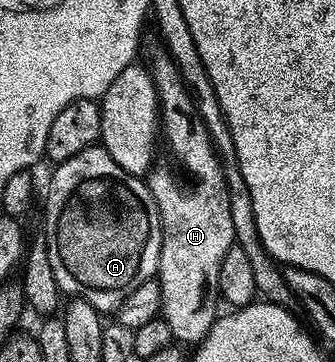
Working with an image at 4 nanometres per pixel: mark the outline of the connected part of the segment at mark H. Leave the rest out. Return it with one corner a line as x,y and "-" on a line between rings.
163,54
154,60
154,68
152,67
152,75
154,77
154,86
158,90
158,115
160,117
160,140
166,143
166,149
157,153
156,159
153,161
152,167
148,173
148,183
150,185
150,193
158,207
158,213
162,219
162,245
160,246
160,262
158,263
158,275
156,277
160,286
160,294
162,295
162,306
160,309
161,319
168,322
168,330
171,337
175,341
184,340
189,346
197,346
202,343
202,339
208,334
208,330
214,324
215,320
220,315
220,309
217,304
220,304
218,294
218,279
220,278
220,262
224,262
224,254
228,254
228,250
235,247
236,241
234,238
234,227
232,226
232,210
230,209
230,194
226,185
226,170
222,162
222,157
219,156
217,148
214,147
213,139
210,137
209,130
206,128
206,123
194,106
194,98
190,94
189,88
182,80
181,73
178,72
177,65
169,55

